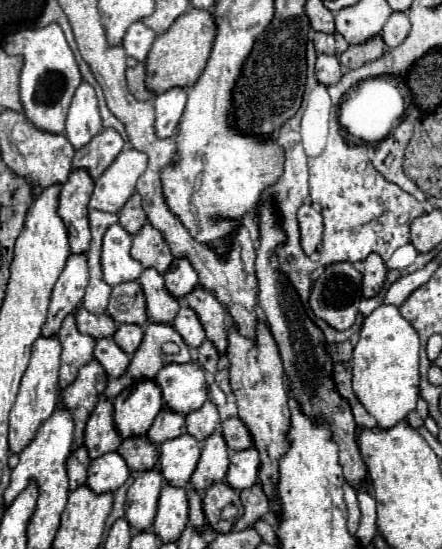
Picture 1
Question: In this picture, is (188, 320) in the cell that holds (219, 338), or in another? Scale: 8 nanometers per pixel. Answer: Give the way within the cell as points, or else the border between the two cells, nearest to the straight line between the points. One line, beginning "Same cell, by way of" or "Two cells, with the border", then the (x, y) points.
Two cells, with the border (182, 301), (187, 303), (189, 307), (194, 308), (194, 310), (198, 312), (199, 319), (201, 320), (203, 327), (205, 328), (206, 338)

